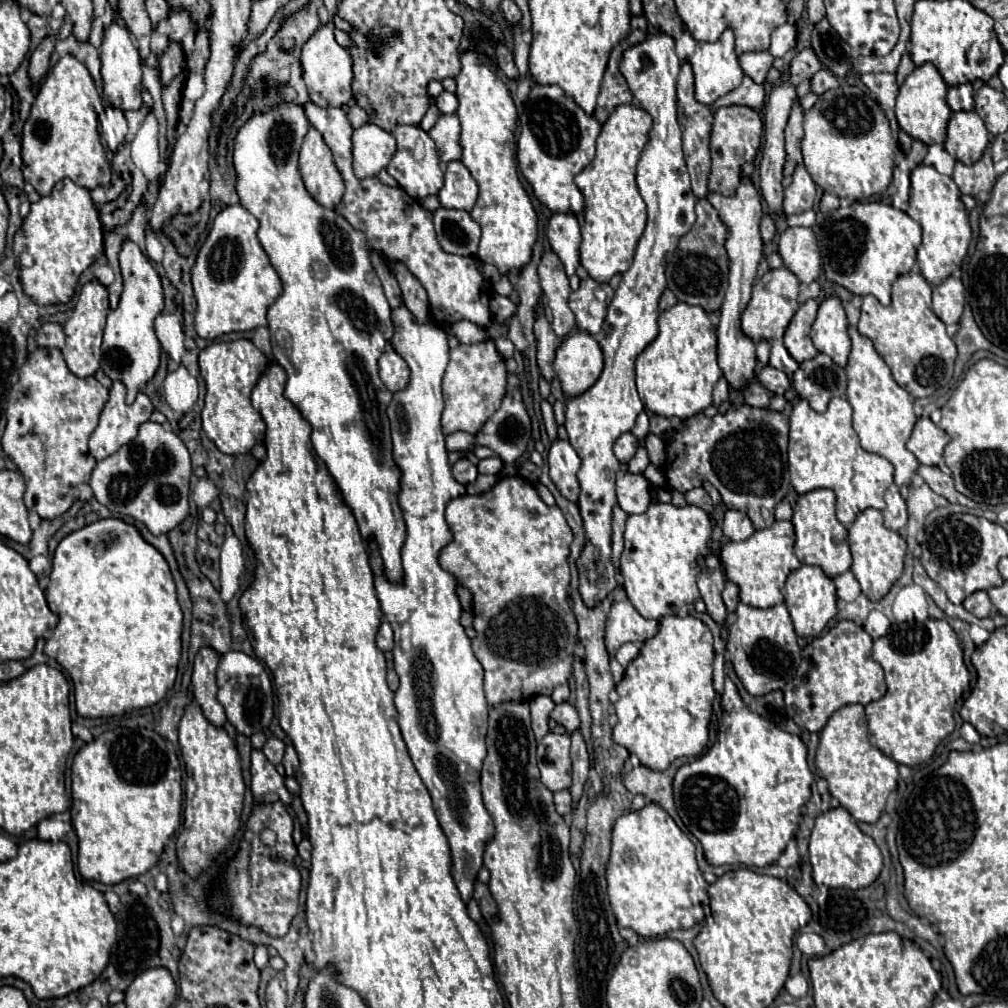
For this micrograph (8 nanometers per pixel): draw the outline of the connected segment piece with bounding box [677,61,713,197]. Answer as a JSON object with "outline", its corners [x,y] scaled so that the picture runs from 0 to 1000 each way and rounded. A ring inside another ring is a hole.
{"outline":[[[680,61],[676,64],[676,72],[672,78],[672,116],[674,116],[674,124],[678,130],[678,152],[680,152],[680,160],[682,160],[682,168],[686,174],[686,186],[688,191],[691,195],[701,195],[701,174],[703,174],[703,166],[705,166],[705,156],[703,156],[703,132],[705,132],[705,122],[707,122],[707,112],[703,110],[701,104],[695,104],[693,100],[689,100],[688,94],[688,72],[684,63]]]}

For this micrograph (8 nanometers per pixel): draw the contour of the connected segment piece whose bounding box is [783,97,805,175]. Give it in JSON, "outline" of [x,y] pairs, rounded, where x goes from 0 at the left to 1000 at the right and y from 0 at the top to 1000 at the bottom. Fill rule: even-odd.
{"outline":[[[793,96],[789,98],[789,104],[785,106],[783,122],[779,128],[779,148],[781,148],[781,160],[779,160],[779,174],[785,174],[789,164],[795,160],[795,140],[797,140],[797,116],[799,110],[793,104]]]}

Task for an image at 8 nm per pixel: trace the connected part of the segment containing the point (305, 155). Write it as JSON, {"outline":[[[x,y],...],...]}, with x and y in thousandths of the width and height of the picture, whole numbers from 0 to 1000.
{"outline":[[[307,126],[307,132],[301,138],[297,168],[303,180],[305,189],[320,203],[320,205],[334,205],[340,195],[342,184],[338,172],[332,166],[330,152],[320,140],[320,134]]]}

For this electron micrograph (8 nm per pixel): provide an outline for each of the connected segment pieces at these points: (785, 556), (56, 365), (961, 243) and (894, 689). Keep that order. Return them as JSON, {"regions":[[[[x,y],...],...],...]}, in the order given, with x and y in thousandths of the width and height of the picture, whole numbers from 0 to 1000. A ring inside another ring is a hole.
{"regions":[[[[769,517],[757,527],[749,527],[741,537],[721,539],[715,545],[715,557],[723,576],[733,580],[733,592],[739,600],[763,604],[777,598],[775,582],[785,566],[795,563],[795,557],[787,549],[789,527],[783,517]]],[[[35,346],[23,366],[19,368],[19,378],[11,384],[7,400],[7,426],[3,432],[3,445],[15,457],[21,471],[27,477],[25,501],[37,507],[43,515],[53,515],[64,509],[72,501],[72,485],[88,477],[94,463],[94,455],[88,451],[86,438],[98,420],[100,406],[108,394],[108,388],[94,374],[74,374],[61,352],[59,346]]],[[[922,164],[908,166],[904,172],[900,211],[916,227],[916,241],[910,249],[910,261],[912,261],[914,273],[920,277],[922,283],[932,283],[953,263],[963,241],[959,207],[953,199],[953,191],[947,180],[939,174],[934,174],[928,166],[922,166]]],[[[920,614],[918,618],[886,618],[878,632],[866,636],[866,654],[876,662],[880,674],[880,688],[872,695],[864,695],[858,701],[862,717],[862,735],[874,743],[880,751],[896,759],[912,759],[920,755],[930,739],[945,725],[945,701],[955,689],[955,684],[961,682],[961,666],[955,658],[955,644],[943,620],[936,614]]]]}

